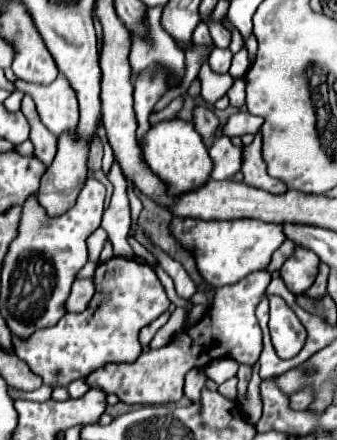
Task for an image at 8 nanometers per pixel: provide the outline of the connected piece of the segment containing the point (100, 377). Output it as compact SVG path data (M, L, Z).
M258 270L236 282L234 286L214 288L210 284L200 284L198 292L210 292L212 302L206 310L204 318L194 324L190 330L184 330L158 350L142 352L136 362L122 364L106 364L94 374L88 376L90 386L100 386L108 394L116 394L126 404L170 404L178 402L184 396L184 376L192 368L204 368L212 360L232 358L238 364L254 366L258 362L262 350L262 332L258 320L254 316L260 298L266 296L266 288L270 284L270 272Z

